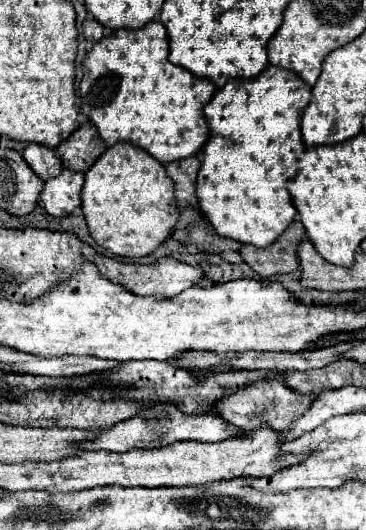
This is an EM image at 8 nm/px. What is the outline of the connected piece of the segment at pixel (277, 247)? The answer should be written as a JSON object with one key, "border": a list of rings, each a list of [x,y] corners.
{"border":[[[294,221],[272,245],[258,249],[254,245],[242,245],[242,261],[248,263],[260,277],[276,273],[292,273],[298,269],[296,247],[304,239],[306,231],[300,221]]]}

